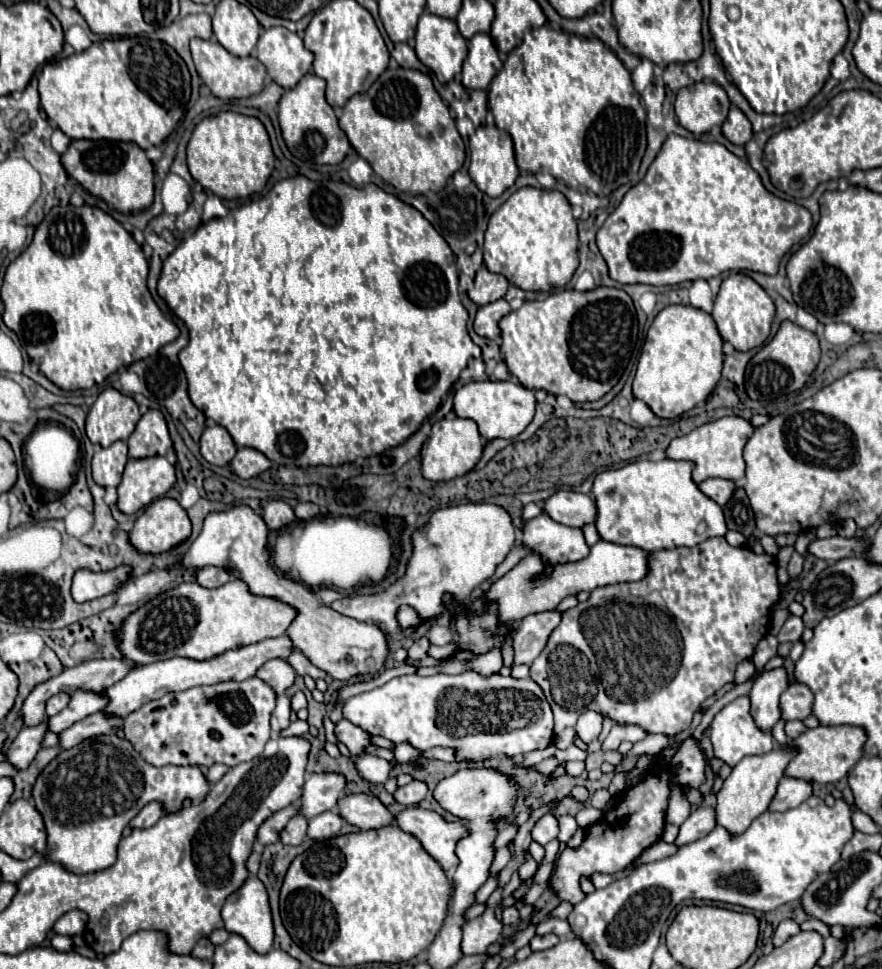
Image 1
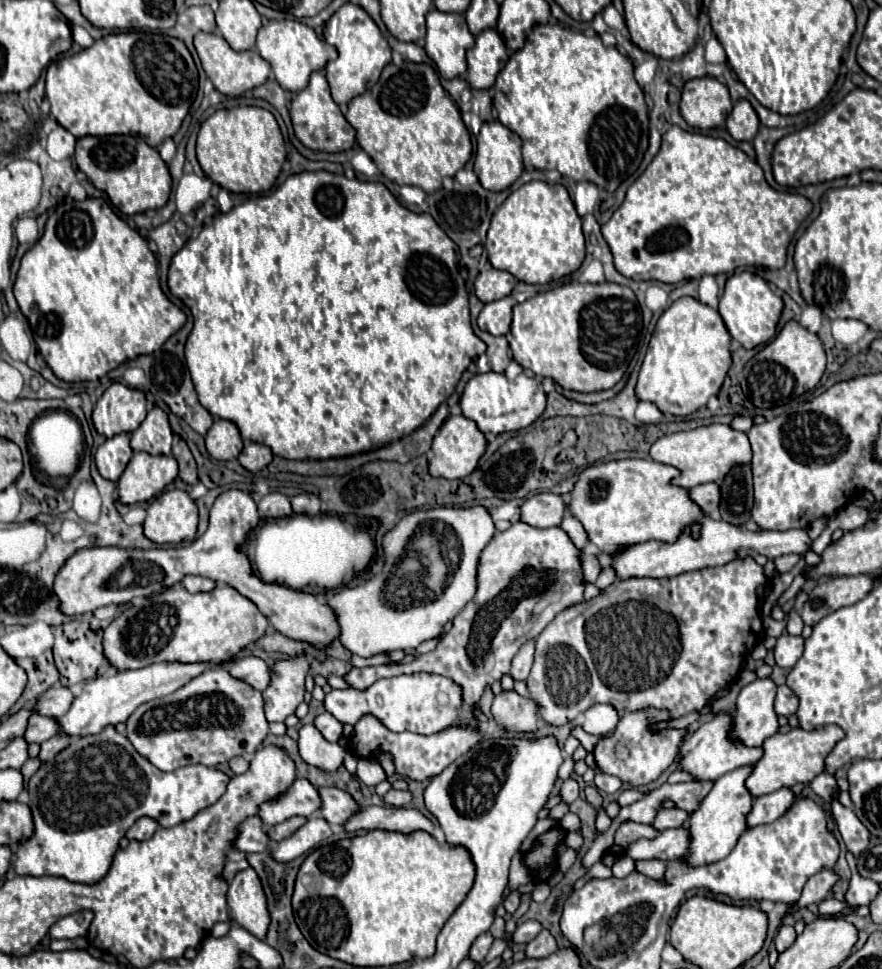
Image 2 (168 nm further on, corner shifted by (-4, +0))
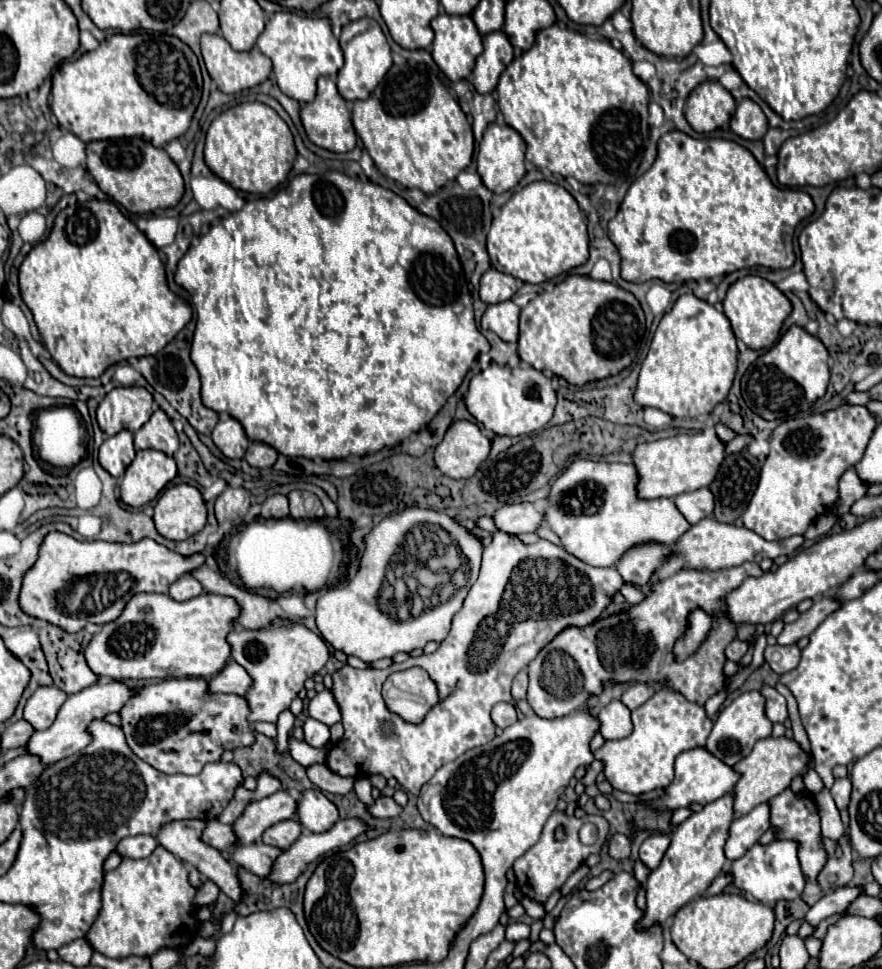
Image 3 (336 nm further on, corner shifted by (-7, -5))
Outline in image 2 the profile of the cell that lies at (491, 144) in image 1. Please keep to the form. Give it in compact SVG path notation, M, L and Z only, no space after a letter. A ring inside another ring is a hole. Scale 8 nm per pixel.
M500 121L484 123L480 129L480 135L476 137L476 161L474 161L474 173L478 175L480 183L488 191L504 191L510 187L522 173L522 139L504 127Z

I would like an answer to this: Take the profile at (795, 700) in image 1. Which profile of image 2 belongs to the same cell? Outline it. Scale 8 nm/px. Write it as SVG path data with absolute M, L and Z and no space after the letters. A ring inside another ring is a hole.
M786 685L778 687L774 711L776 711L776 715L784 715L784 717L790 717L796 713L796 695L792 695L792 691Z

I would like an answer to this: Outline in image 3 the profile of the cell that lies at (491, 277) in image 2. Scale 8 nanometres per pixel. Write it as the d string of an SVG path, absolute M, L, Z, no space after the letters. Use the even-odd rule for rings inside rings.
M495 268L487 270L481 278L481 290L479 290L479 298L485 304L499 304L509 300L515 292L517 292L519 284L513 276L497 272Z

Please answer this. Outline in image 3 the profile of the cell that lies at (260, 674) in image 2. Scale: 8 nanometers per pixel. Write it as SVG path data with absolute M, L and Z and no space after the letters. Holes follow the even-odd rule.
M229 660L227 666L209 680L209 692L231 692L245 696L247 688L251 688L251 676L247 676L247 670L241 664L235 664L235 660Z

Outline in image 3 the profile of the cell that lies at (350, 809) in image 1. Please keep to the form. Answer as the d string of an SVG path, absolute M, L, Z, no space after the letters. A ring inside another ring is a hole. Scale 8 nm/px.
M307 790L299 800L297 818L309 832L327 832L339 820L339 810L321 790Z

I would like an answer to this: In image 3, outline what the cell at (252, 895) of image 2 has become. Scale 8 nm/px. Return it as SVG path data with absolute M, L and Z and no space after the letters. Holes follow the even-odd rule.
M177 820L177 822L169 822L157 834L157 842L161 846L165 846L169 852L173 852L177 858L181 858L185 864L199 868L199 872L203 872L207 878L211 878L233 902L235 900L243 900L243 888L239 884L239 876L237 876L233 864L217 848L211 848L209 844L203 844L203 838L201 838L203 828L205 828L203 820Z

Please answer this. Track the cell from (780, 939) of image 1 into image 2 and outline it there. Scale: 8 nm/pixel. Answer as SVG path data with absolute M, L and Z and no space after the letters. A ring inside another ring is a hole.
M782 925L780 931L778 931L778 935L776 935L776 939L774 939L778 953L786 951L794 941L796 941L796 931L794 931L794 927L790 927L790 925Z

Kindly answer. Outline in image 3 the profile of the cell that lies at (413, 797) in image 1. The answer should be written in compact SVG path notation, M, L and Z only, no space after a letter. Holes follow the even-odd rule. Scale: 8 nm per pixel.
M381 796L381 798L377 798L377 800L369 806L369 812L371 812L375 818L393 818L393 816L399 816L401 810L403 810L403 808L401 808L391 796Z

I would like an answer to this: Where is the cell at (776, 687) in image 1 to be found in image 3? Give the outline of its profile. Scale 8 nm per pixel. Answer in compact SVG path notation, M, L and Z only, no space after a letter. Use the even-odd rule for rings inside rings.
M751 690L751 692L743 692L739 694L735 700L731 700L717 716L717 722L713 724L713 730L707 738L705 748L715 754L719 760L723 760L729 766L735 766L739 760L743 760L751 748L755 746L755 742L759 738L767 738L771 736L773 730L773 722L767 720L765 716L765 700L763 694L759 690Z

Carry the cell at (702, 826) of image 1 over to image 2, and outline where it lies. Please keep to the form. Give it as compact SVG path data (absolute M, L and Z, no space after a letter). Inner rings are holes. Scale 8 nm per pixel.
M664 829L654 839L638 839L628 845L626 853L632 859L660 859L672 861L680 859L688 851L688 829Z

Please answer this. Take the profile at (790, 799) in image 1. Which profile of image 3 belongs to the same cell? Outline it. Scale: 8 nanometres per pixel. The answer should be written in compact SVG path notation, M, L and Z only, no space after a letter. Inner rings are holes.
M767 802L755 806L749 814L737 816L729 830L725 856L729 860L743 856L769 828L771 828L771 806Z

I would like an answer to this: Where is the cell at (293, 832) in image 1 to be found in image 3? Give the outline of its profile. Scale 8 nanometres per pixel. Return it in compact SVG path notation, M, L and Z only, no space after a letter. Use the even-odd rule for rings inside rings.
M283 820L267 828L261 840L277 848L289 848L295 842L295 836L299 836L299 832L303 832L303 826L299 824L299 820Z

